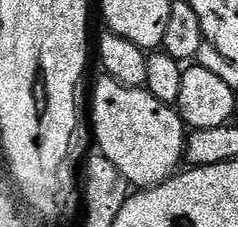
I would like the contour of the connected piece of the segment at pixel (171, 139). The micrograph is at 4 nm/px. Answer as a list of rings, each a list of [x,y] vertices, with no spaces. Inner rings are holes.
[[[102,76],[94,86],[94,138],[98,141],[97,149],[124,172],[131,187],[145,188],[159,186],[179,173],[186,153],[188,127],[182,121],[181,114],[171,103],[156,100],[150,91],[137,86],[125,86],[115,78]]]

